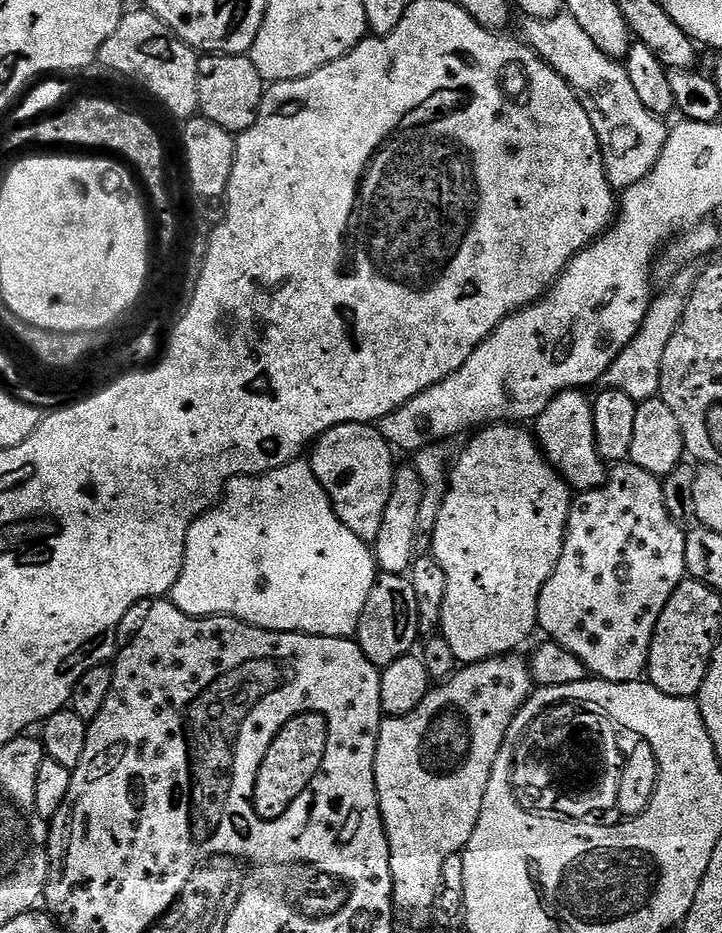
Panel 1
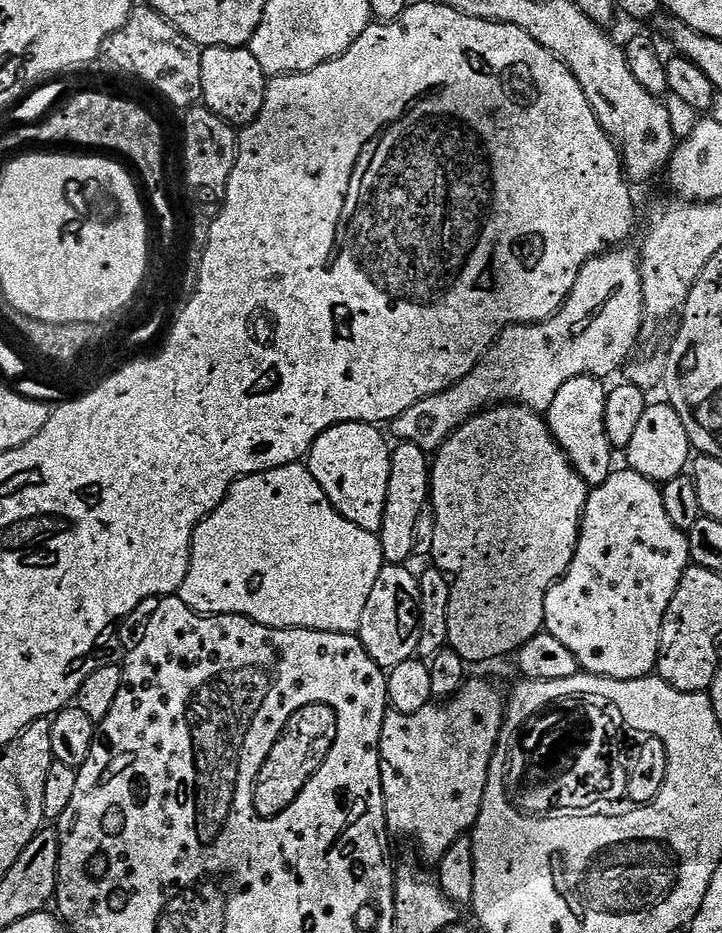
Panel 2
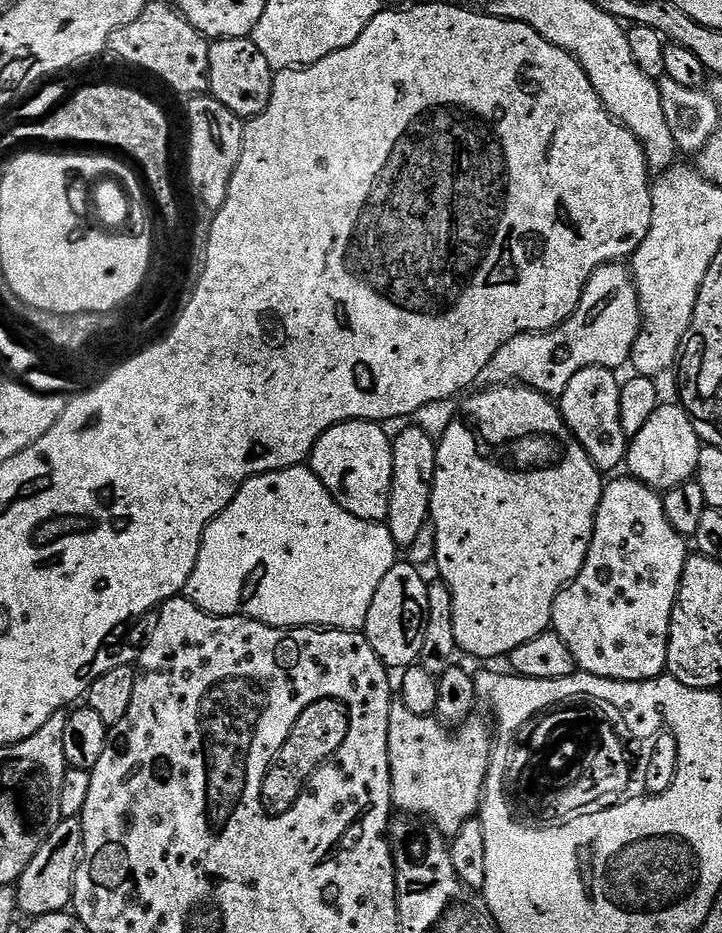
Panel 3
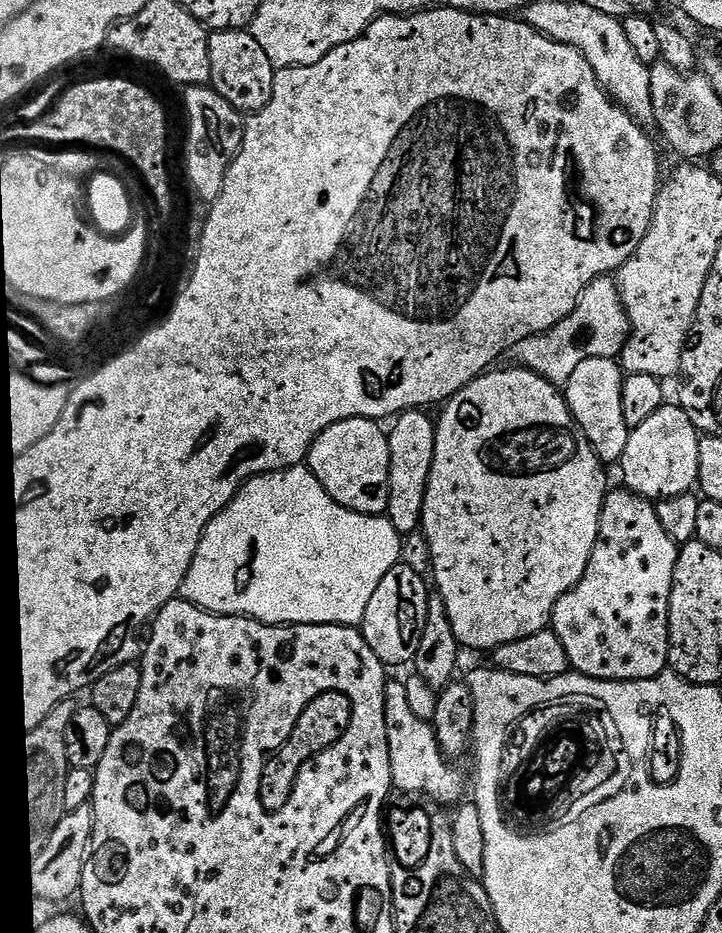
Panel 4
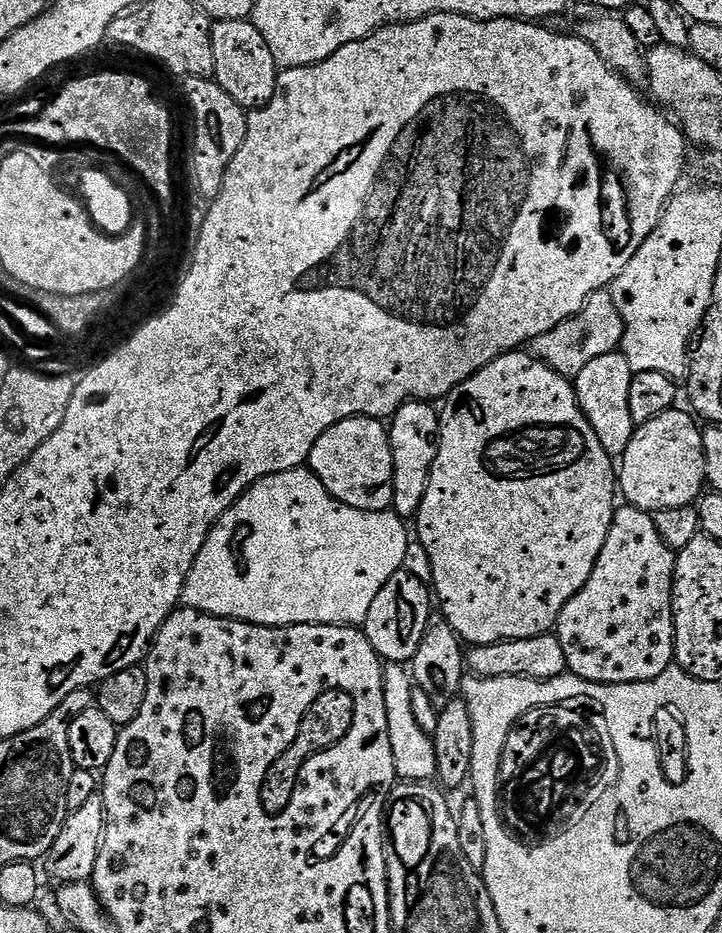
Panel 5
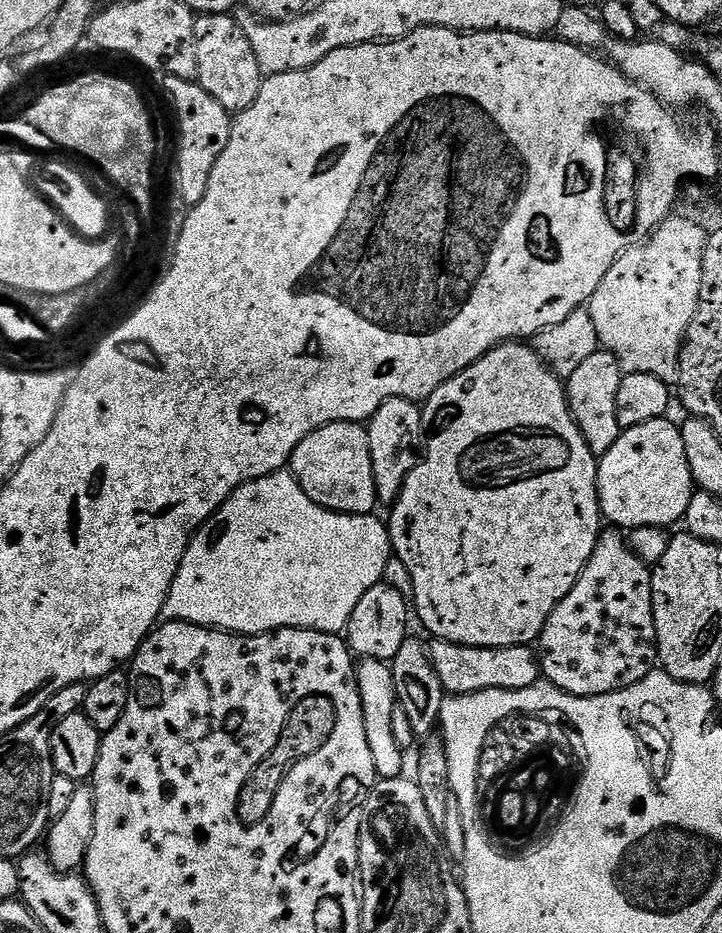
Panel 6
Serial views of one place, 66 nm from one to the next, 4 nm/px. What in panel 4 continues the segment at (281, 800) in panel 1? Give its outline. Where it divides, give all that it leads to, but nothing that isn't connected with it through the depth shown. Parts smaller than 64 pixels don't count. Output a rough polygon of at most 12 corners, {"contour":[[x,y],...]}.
{"contour":[[314,698],[265,763],[264,804],[294,790],[302,766],[342,738],[352,703]]}

